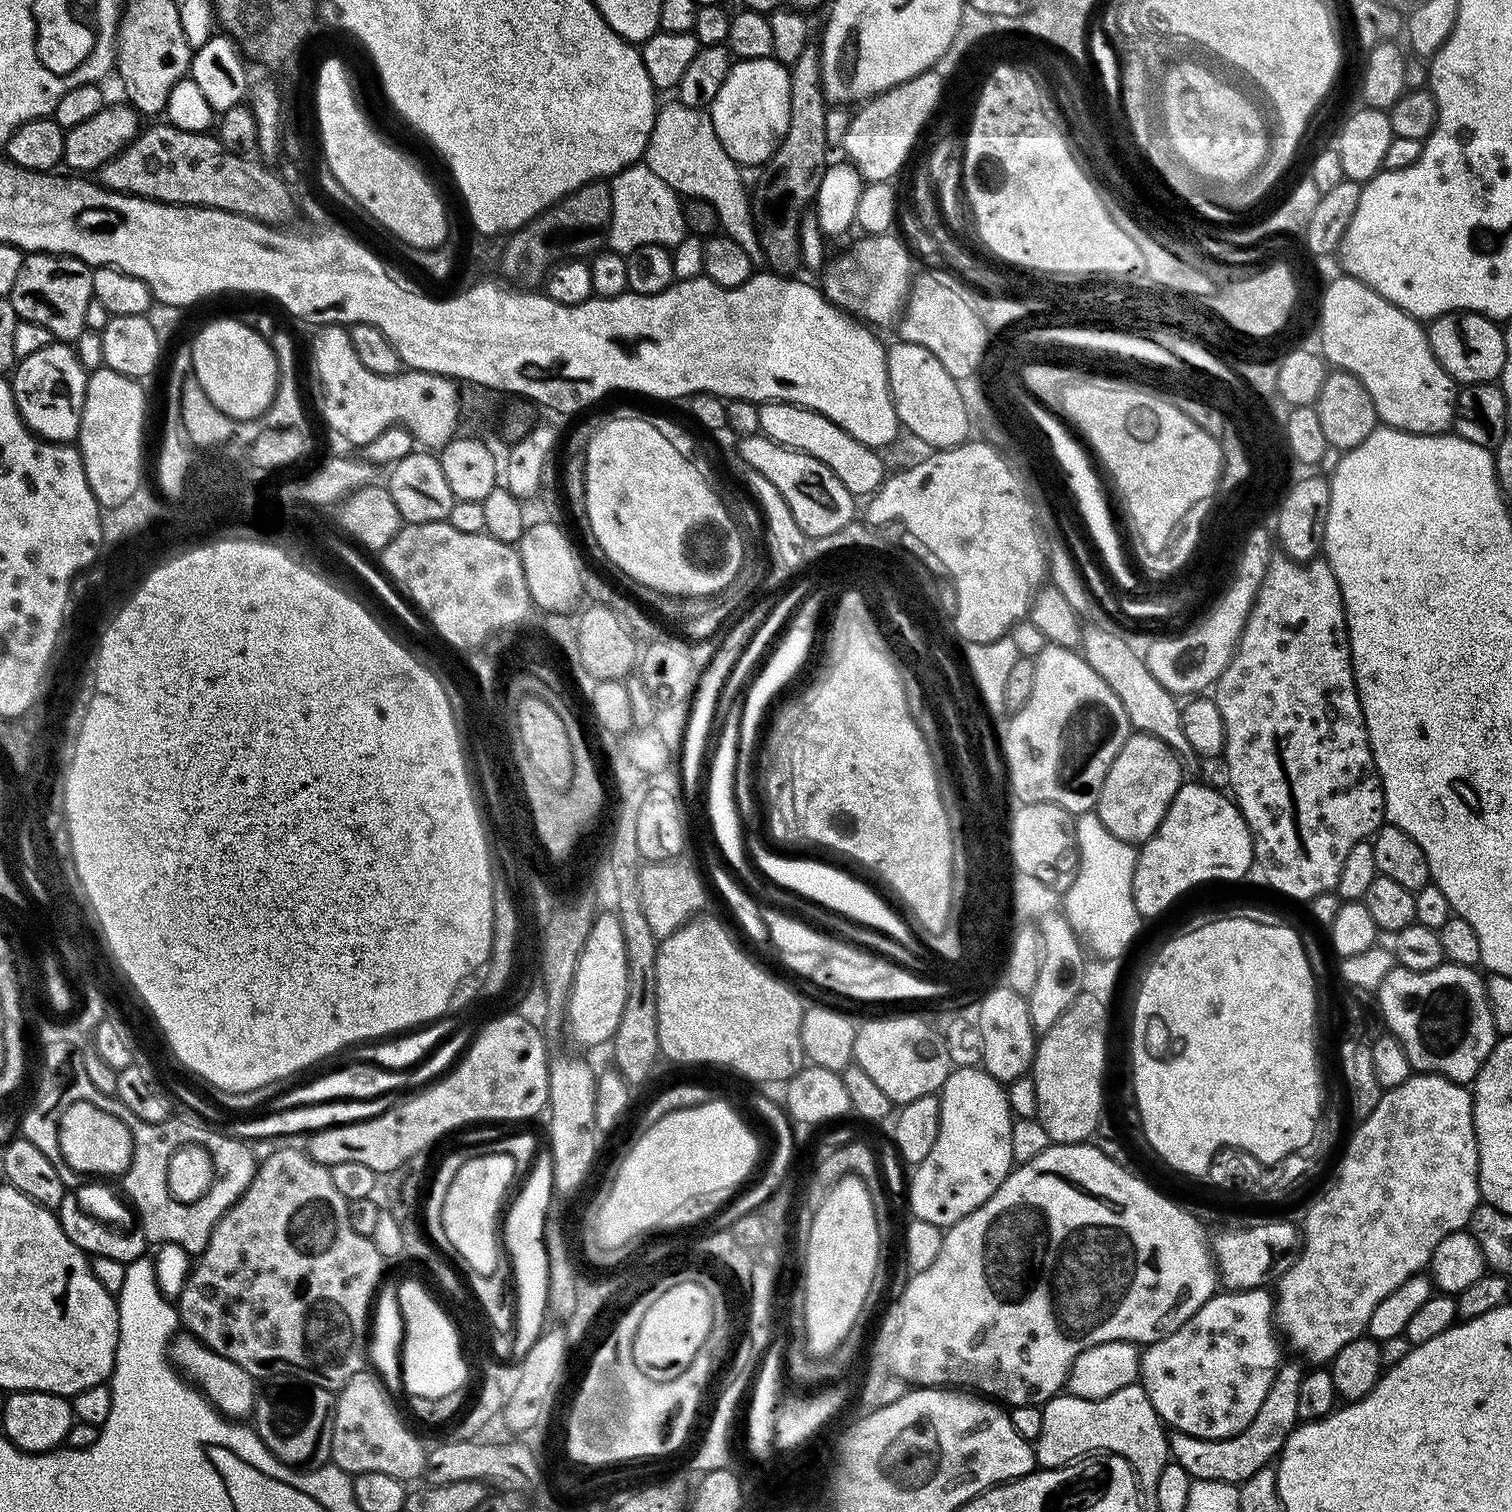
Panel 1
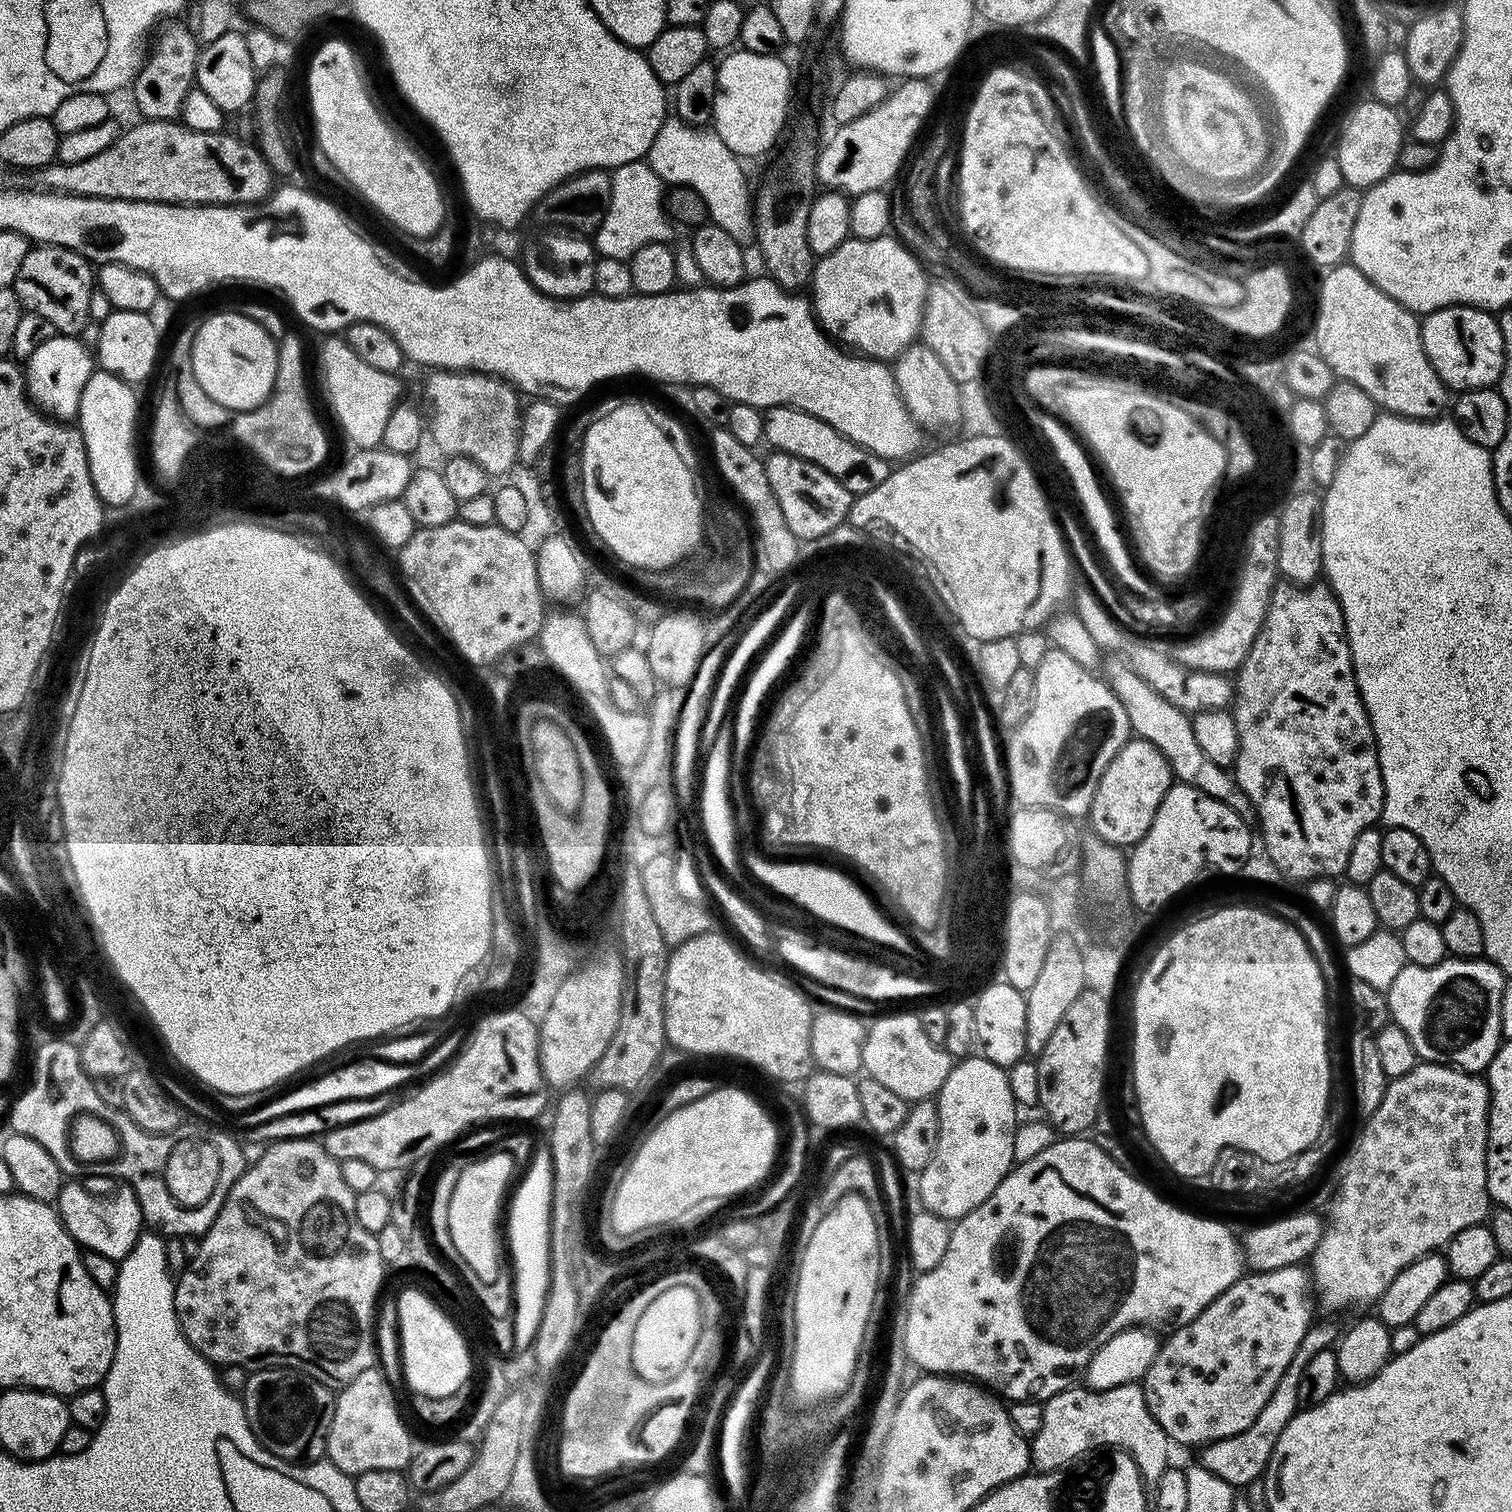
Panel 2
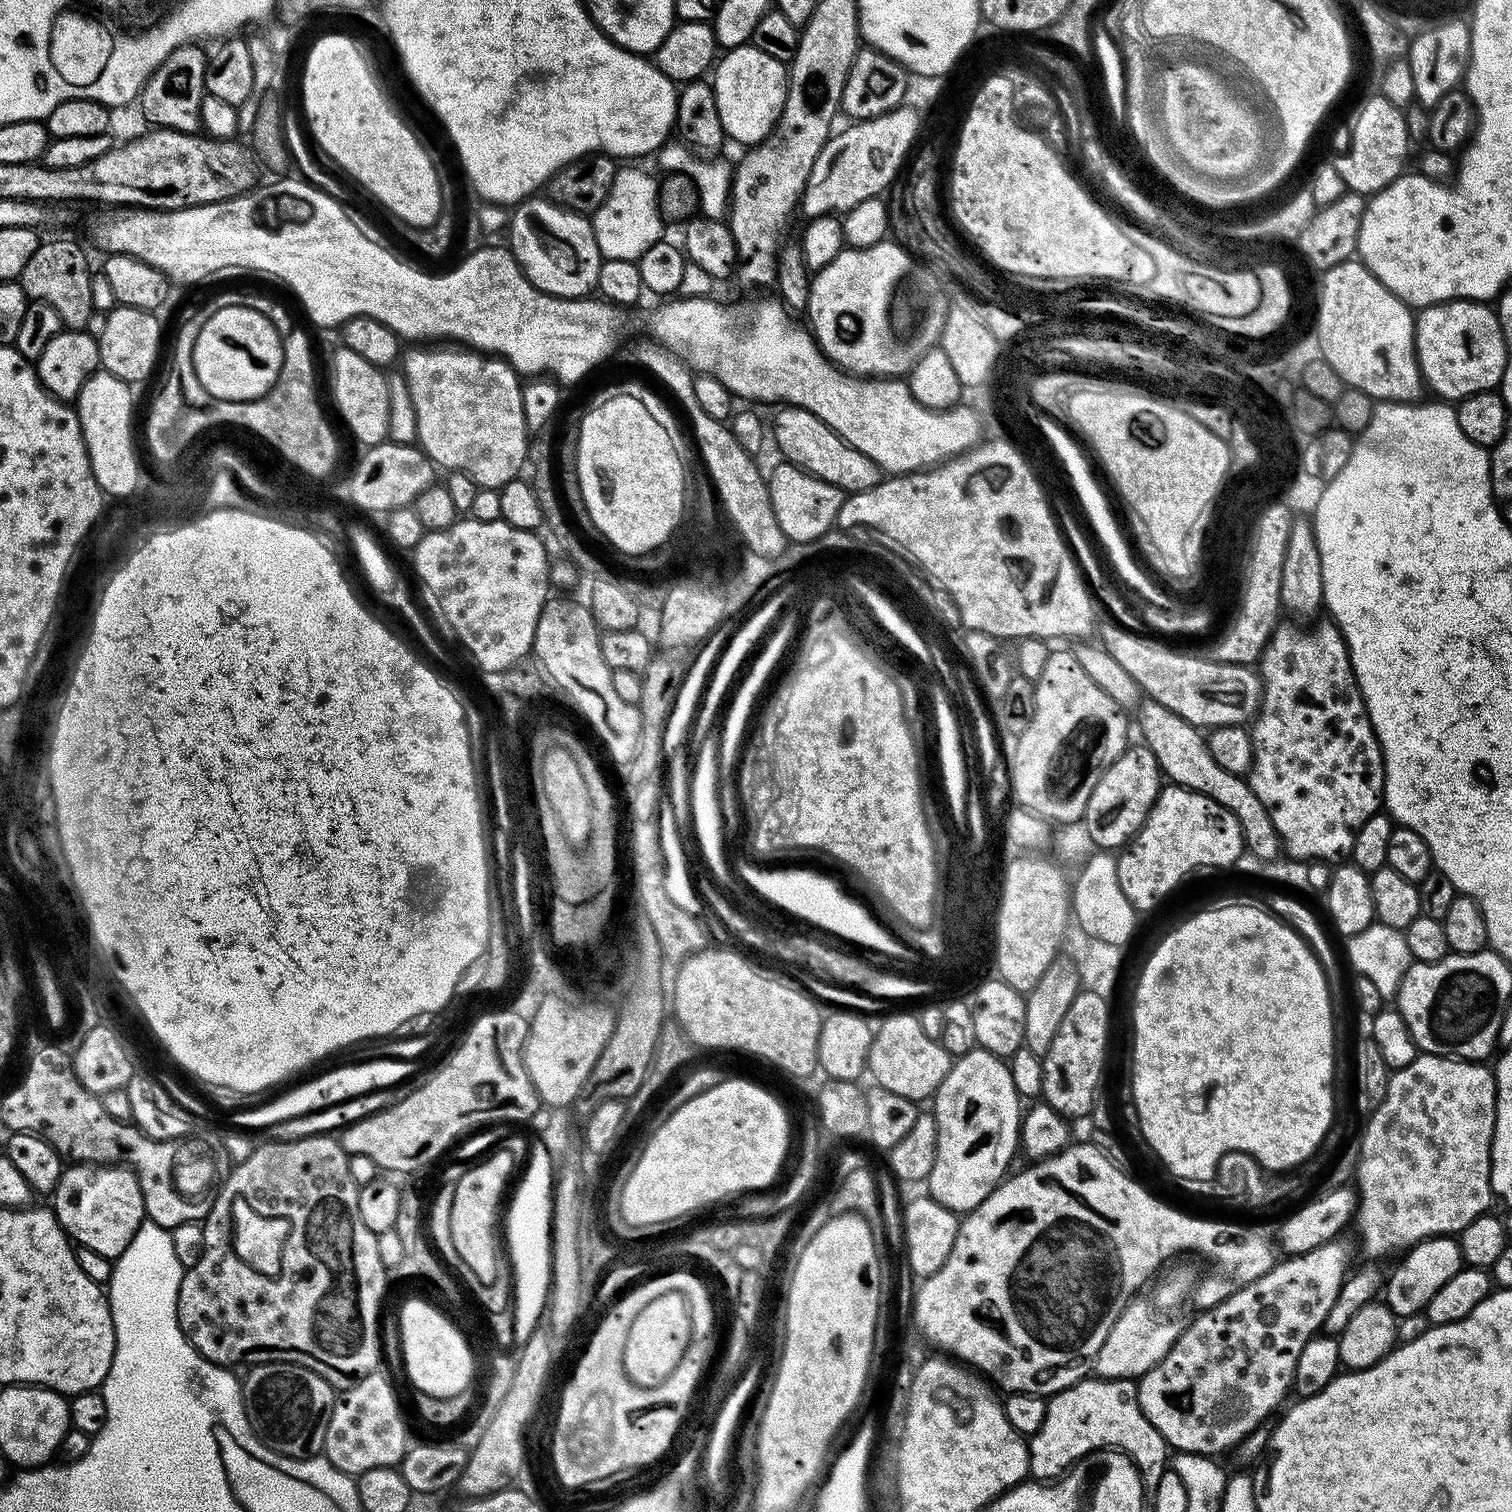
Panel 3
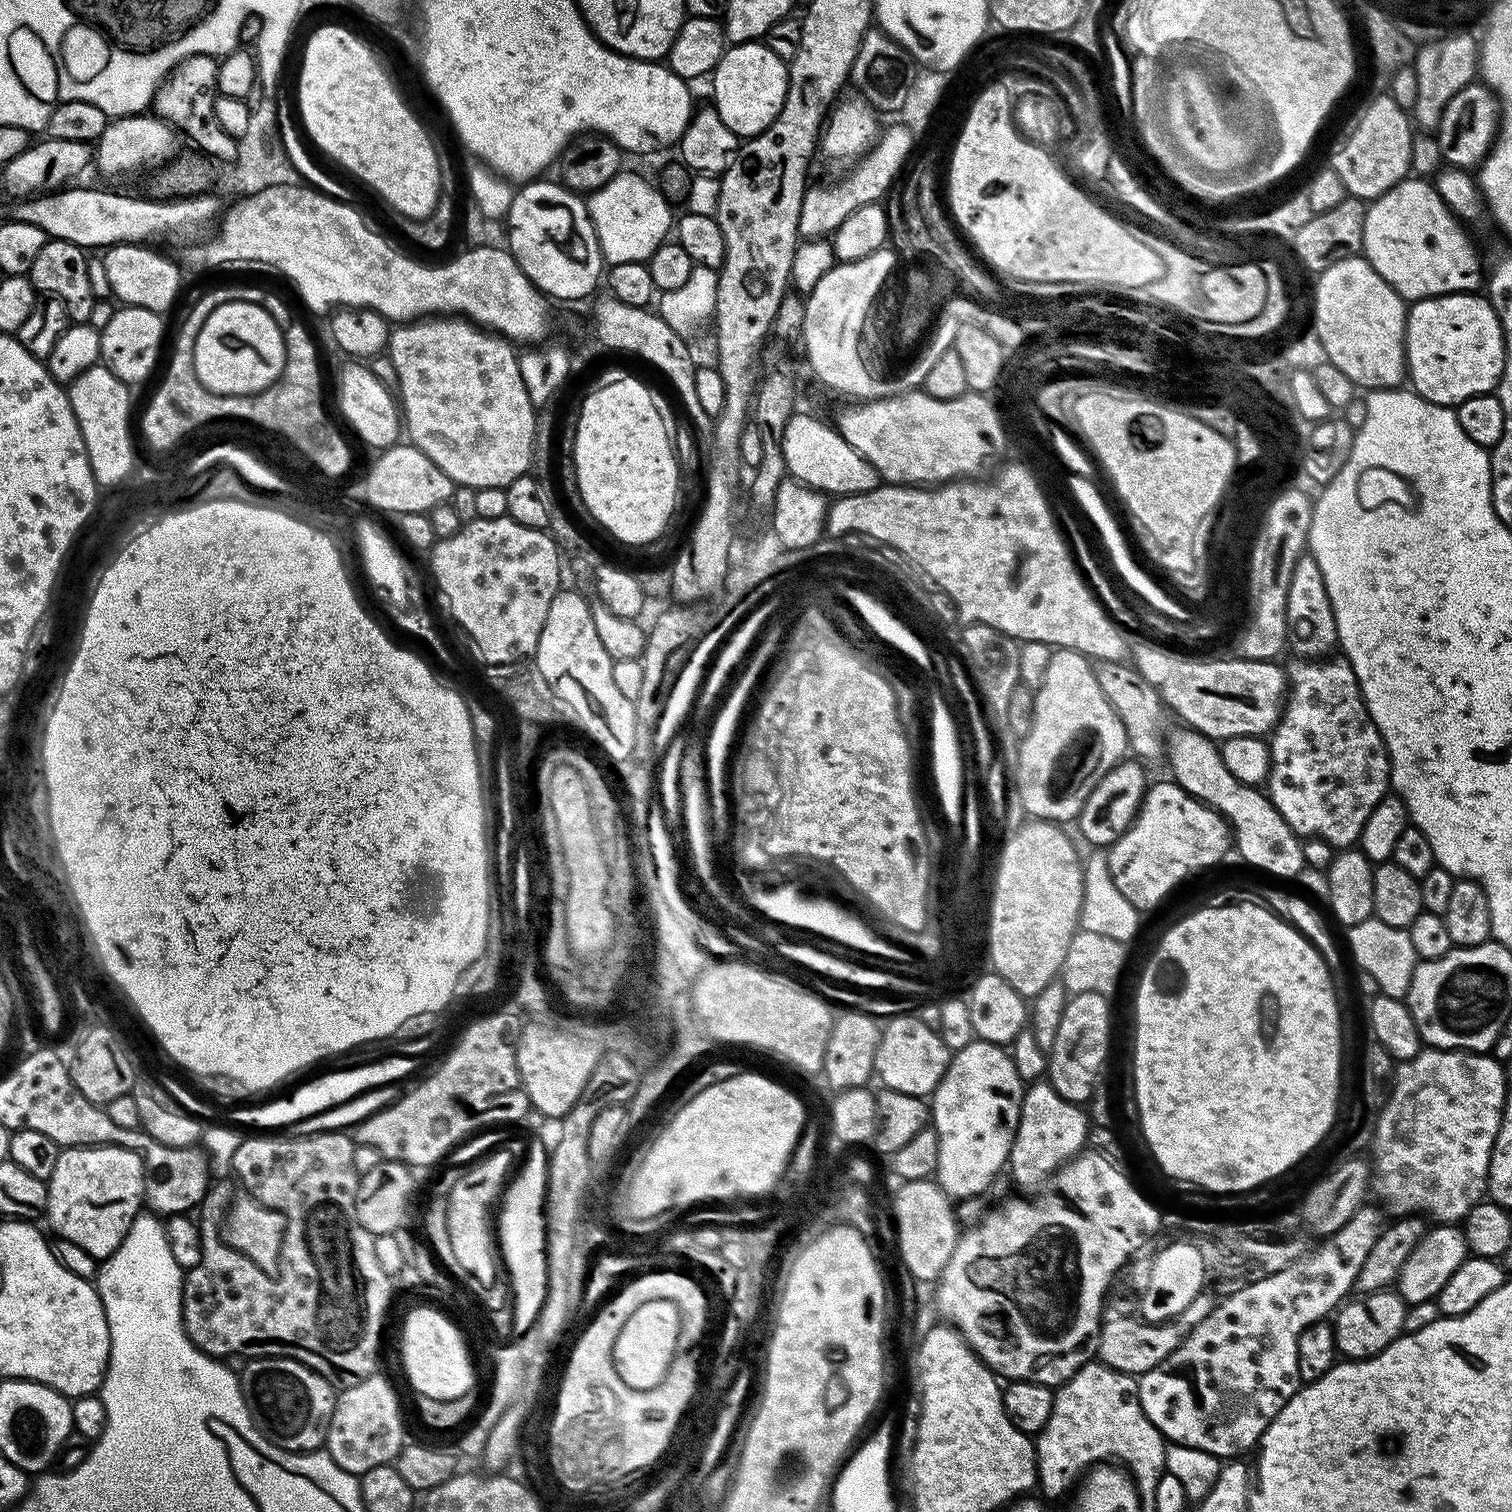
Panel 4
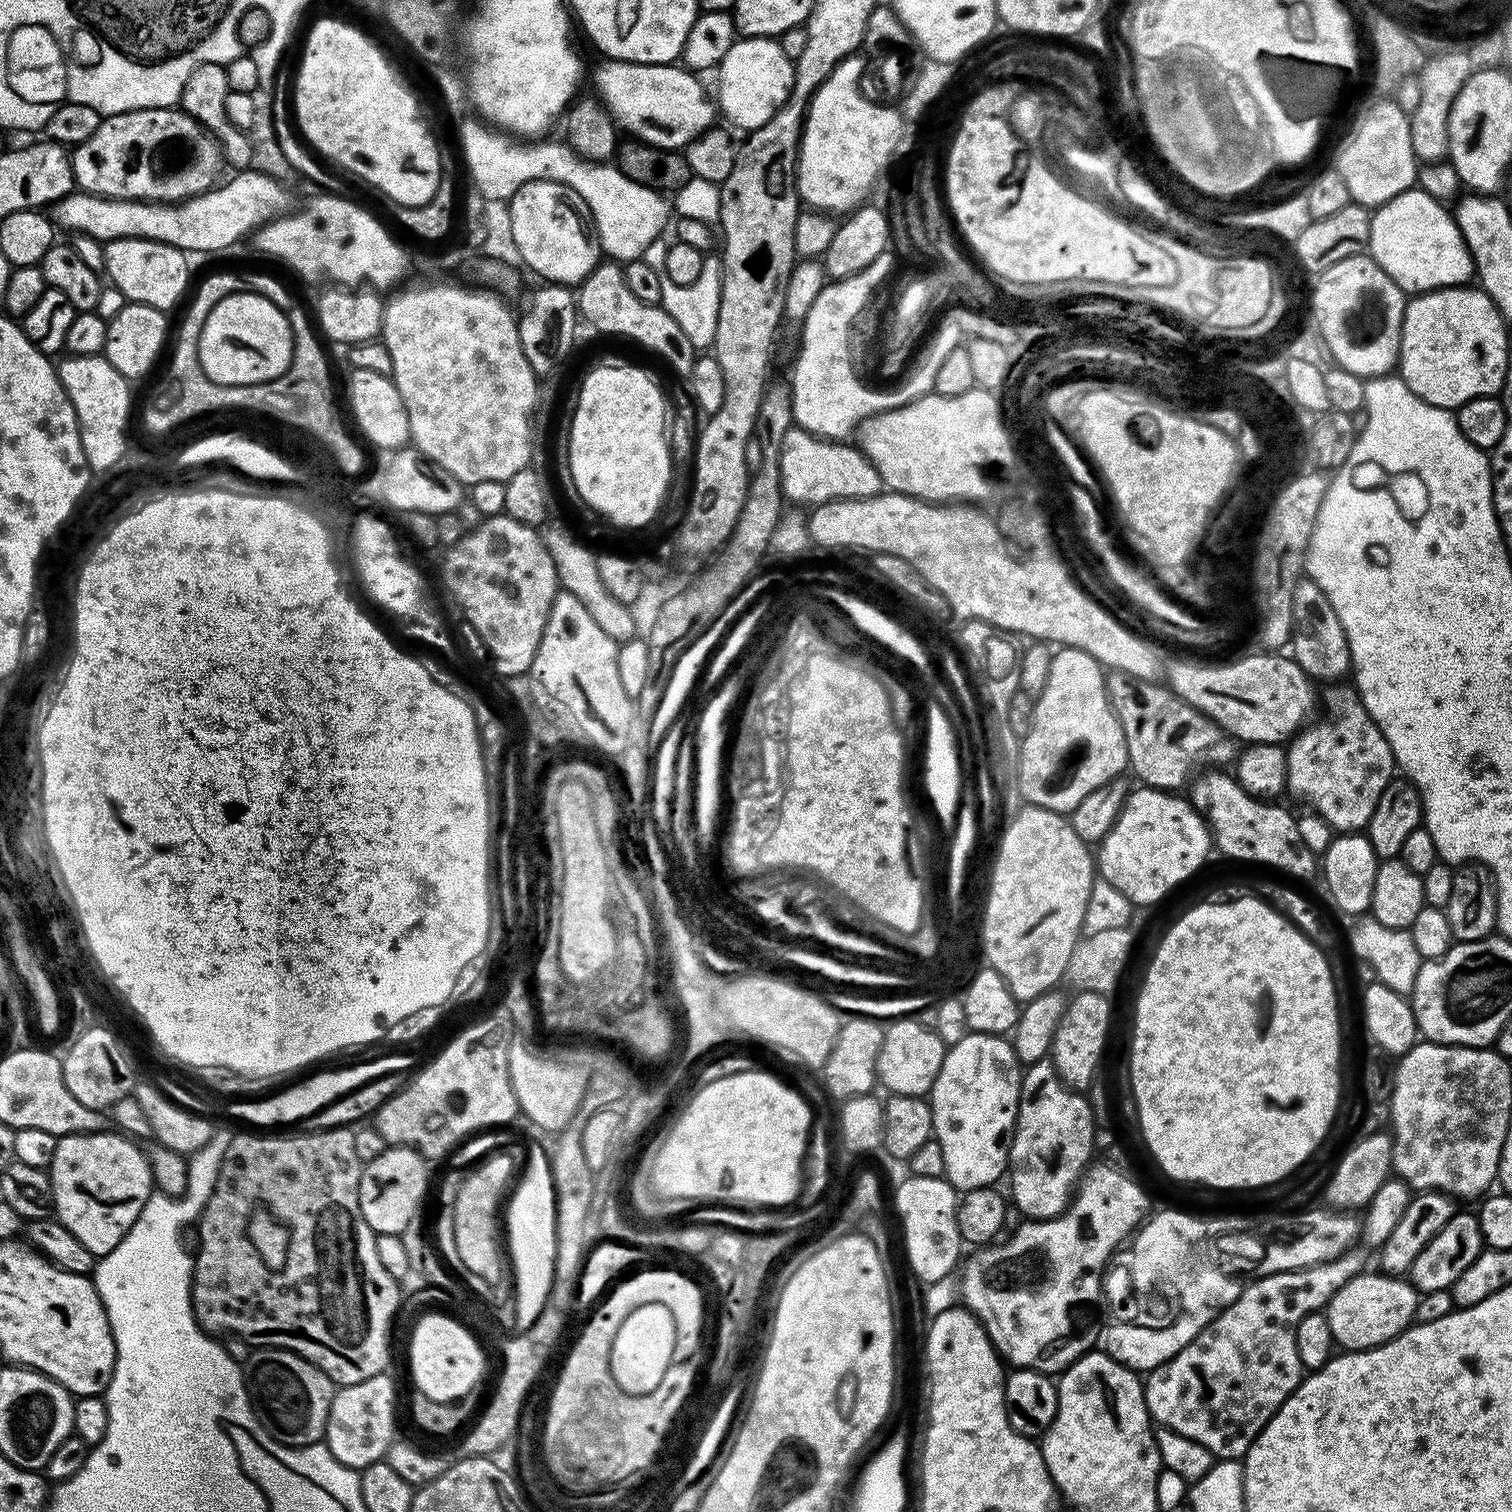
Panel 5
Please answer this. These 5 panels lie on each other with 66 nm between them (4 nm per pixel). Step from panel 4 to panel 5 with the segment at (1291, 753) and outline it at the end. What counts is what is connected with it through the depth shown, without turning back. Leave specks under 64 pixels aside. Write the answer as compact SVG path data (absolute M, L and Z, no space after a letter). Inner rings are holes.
M1340 682L1325 687L1322 704L1328 707L1328 720L1300 728L1286 744L1287 791L1305 800L1309 809L1340 834L1367 829L1382 792L1397 771L1390 742L1365 710L1359 692L1346 685Z

